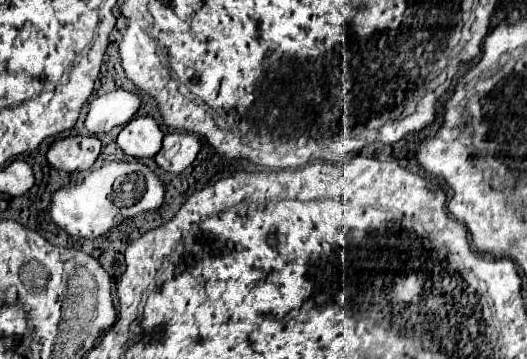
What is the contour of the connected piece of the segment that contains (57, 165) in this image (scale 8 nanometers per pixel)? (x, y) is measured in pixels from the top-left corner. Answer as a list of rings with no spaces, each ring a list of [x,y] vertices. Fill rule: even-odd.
[[[70,135],[64,139],[52,141],[48,147],[46,159],[54,169],[72,173],[72,171],[84,171],[92,167],[100,151],[102,151],[102,145],[98,137]]]

